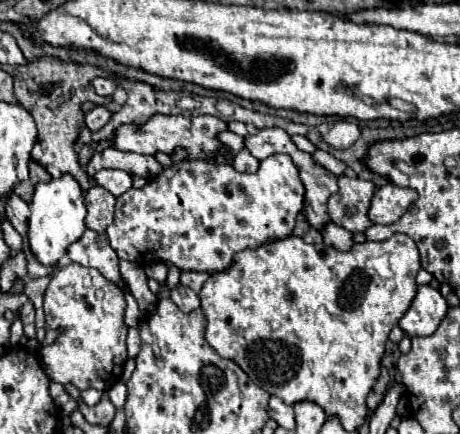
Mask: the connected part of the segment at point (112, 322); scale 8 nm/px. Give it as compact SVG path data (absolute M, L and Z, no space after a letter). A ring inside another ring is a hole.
M76 263L58 267L44 293L44 313L46 327L56 331L56 341L52 345L42 347L42 367L52 381L72 383L80 391L90 387L98 391L108 391L122 379L122 369L128 359L126 353L128 327L124 323L124 295L120 293L120 289L116 289L116 285L108 285L108 281L96 269L88 269Z

